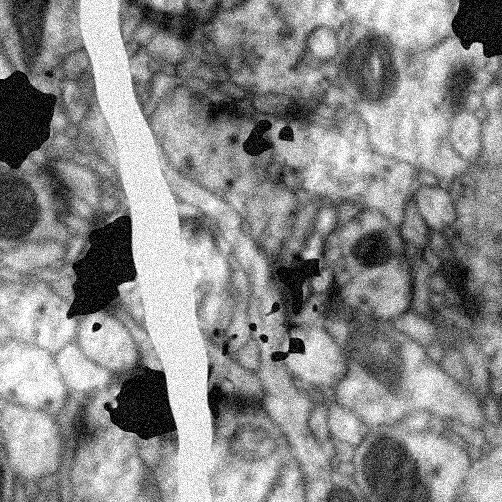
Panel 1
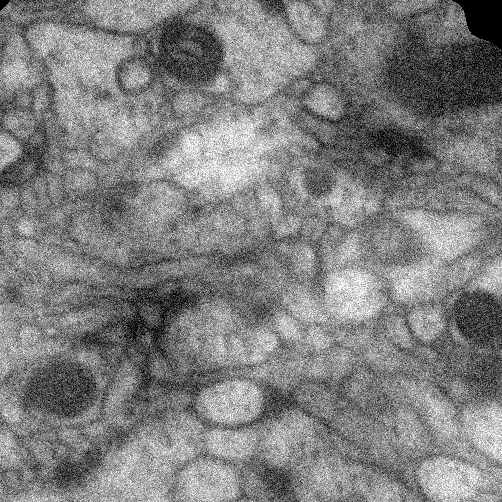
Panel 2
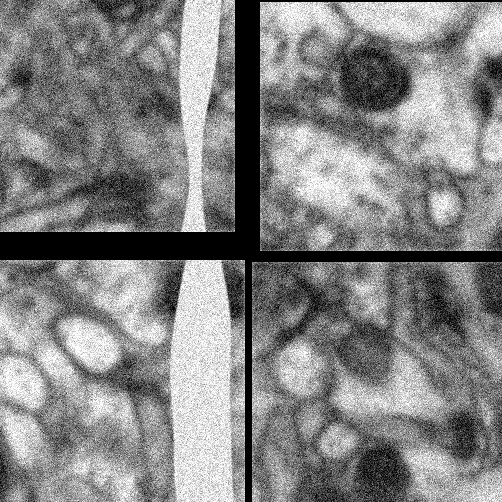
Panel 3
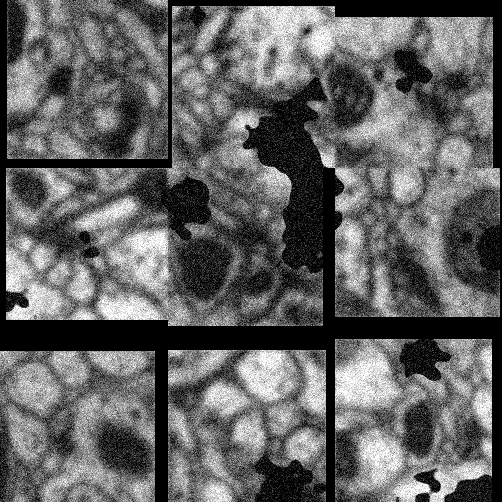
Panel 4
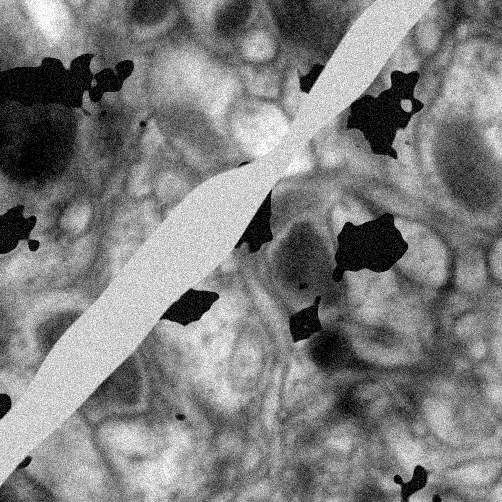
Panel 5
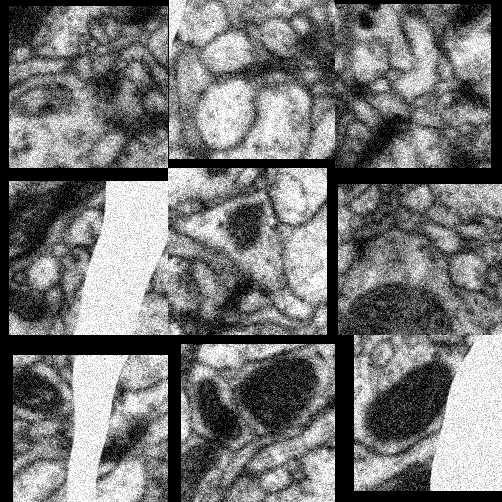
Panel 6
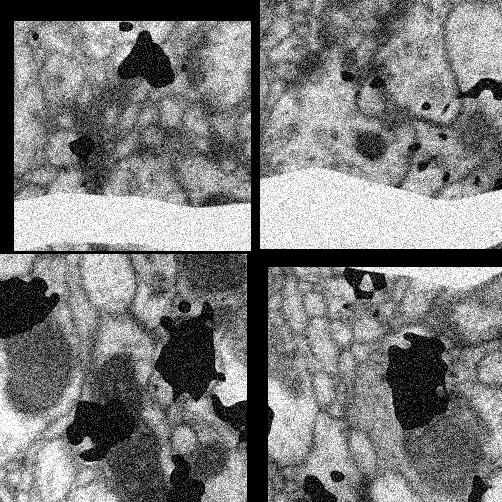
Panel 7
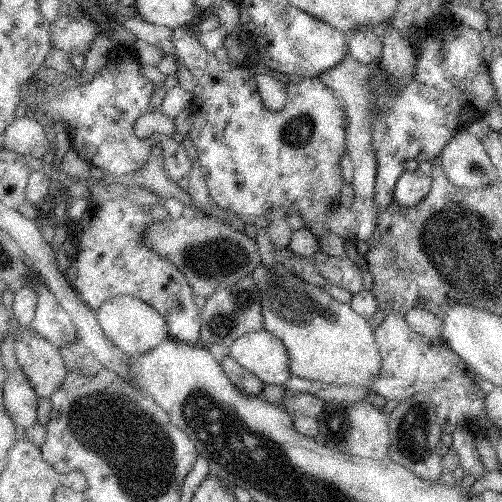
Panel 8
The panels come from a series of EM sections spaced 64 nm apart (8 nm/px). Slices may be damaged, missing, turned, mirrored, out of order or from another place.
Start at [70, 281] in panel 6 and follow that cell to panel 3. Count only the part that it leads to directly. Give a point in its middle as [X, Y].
[313, 417]

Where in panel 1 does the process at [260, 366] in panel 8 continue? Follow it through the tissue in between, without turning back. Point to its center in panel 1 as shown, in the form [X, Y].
[312, 355]

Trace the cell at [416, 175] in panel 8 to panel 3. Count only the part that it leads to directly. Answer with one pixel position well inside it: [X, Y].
[445, 207]

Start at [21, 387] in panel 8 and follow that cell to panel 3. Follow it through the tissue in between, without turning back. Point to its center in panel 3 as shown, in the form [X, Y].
[26, 435]

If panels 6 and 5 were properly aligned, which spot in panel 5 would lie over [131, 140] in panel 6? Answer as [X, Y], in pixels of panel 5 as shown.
[202, 445]

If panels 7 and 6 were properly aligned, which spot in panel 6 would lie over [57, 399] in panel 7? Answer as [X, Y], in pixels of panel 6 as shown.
[380, 440]

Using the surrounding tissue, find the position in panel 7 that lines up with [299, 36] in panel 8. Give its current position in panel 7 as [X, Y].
[427, 78]

